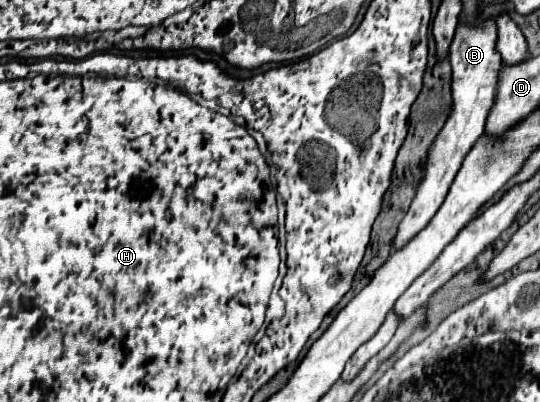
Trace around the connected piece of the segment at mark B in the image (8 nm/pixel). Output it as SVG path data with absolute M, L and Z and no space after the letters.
M486 18L480 24L470 24L470 22L460 22L454 34L454 40L450 44L450 64L452 64L452 112L446 120L446 126L440 130L438 138L434 140L430 152L428 152L428 162L424 166L424 178L418 186L416 198L404 216L404 220L398 226L398 232L394 236L392 248L398 250L406 246L426 224L432 220L432 216L438 212L442 206L450 182L454 180L454 174L458 172L458 166L462 166L462 158L470 152L470 146L482 136L486 116L490 112L490 106L494 102L496 94L496 84L498 84L498 68L502 68L500 54L496 50L496 38L498 38L498 28L494 18Z

